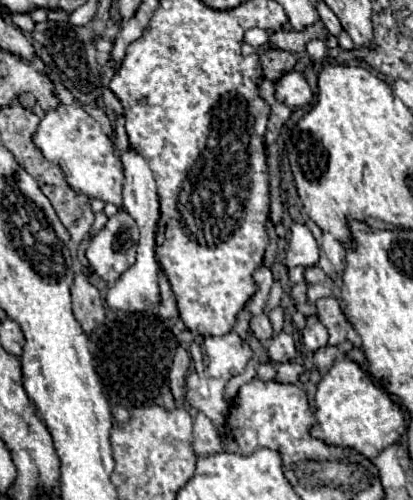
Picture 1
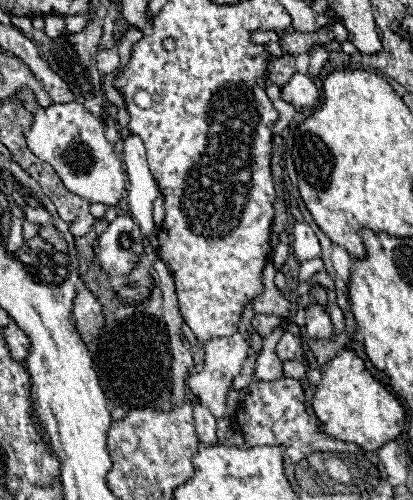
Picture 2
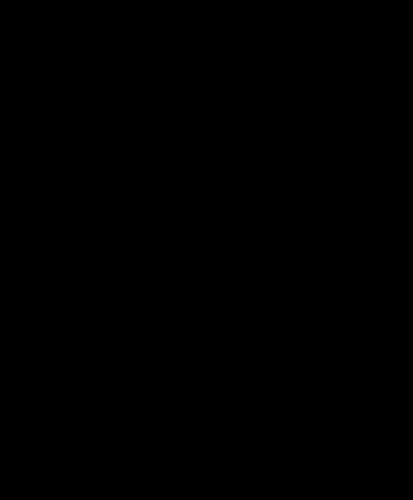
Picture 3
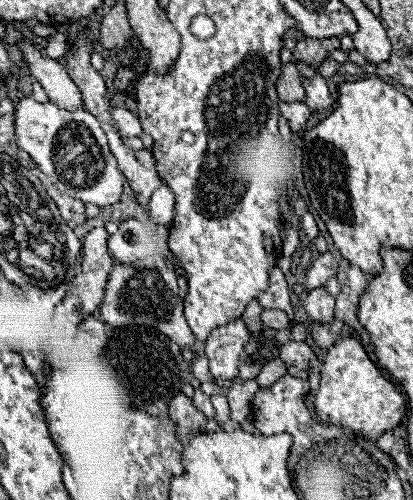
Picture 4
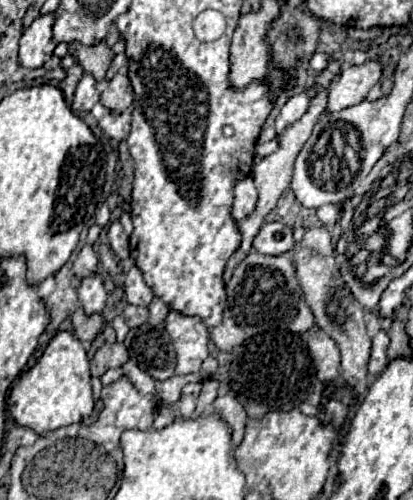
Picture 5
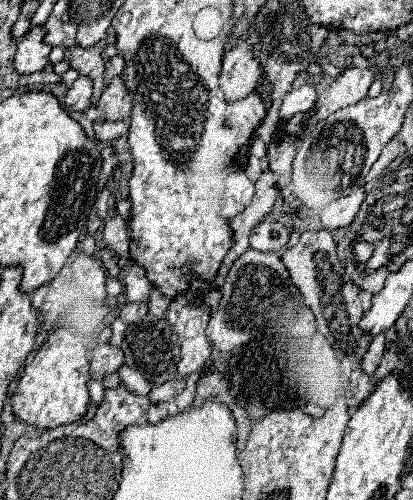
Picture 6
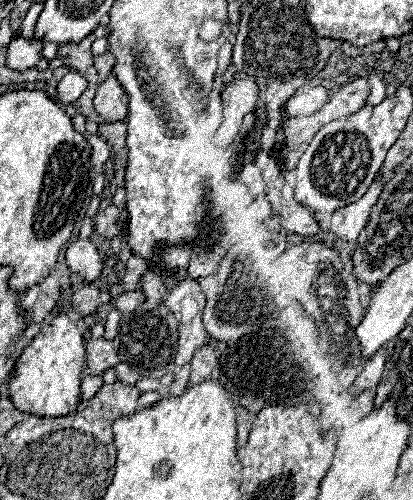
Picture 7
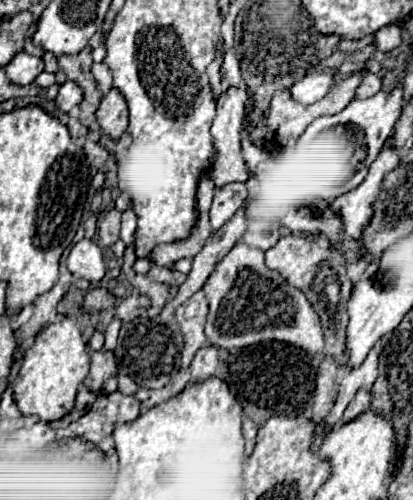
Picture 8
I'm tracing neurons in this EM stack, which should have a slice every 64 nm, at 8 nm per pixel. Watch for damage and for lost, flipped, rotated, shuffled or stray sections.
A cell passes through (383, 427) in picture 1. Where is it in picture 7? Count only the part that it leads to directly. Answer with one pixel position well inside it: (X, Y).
(46, 384)

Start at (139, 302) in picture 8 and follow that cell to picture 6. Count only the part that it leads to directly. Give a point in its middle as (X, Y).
(135, 313)

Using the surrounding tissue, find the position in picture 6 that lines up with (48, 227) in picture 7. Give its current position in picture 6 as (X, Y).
(52, 235)

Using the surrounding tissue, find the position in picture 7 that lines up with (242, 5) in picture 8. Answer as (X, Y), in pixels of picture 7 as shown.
(246, 13)

